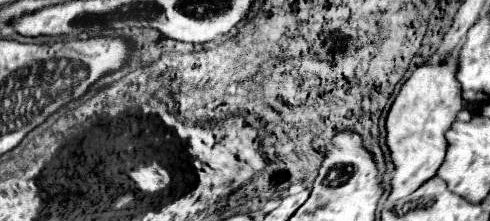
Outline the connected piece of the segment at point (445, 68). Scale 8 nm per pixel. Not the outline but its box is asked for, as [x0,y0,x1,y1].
[386,59,464,201]

